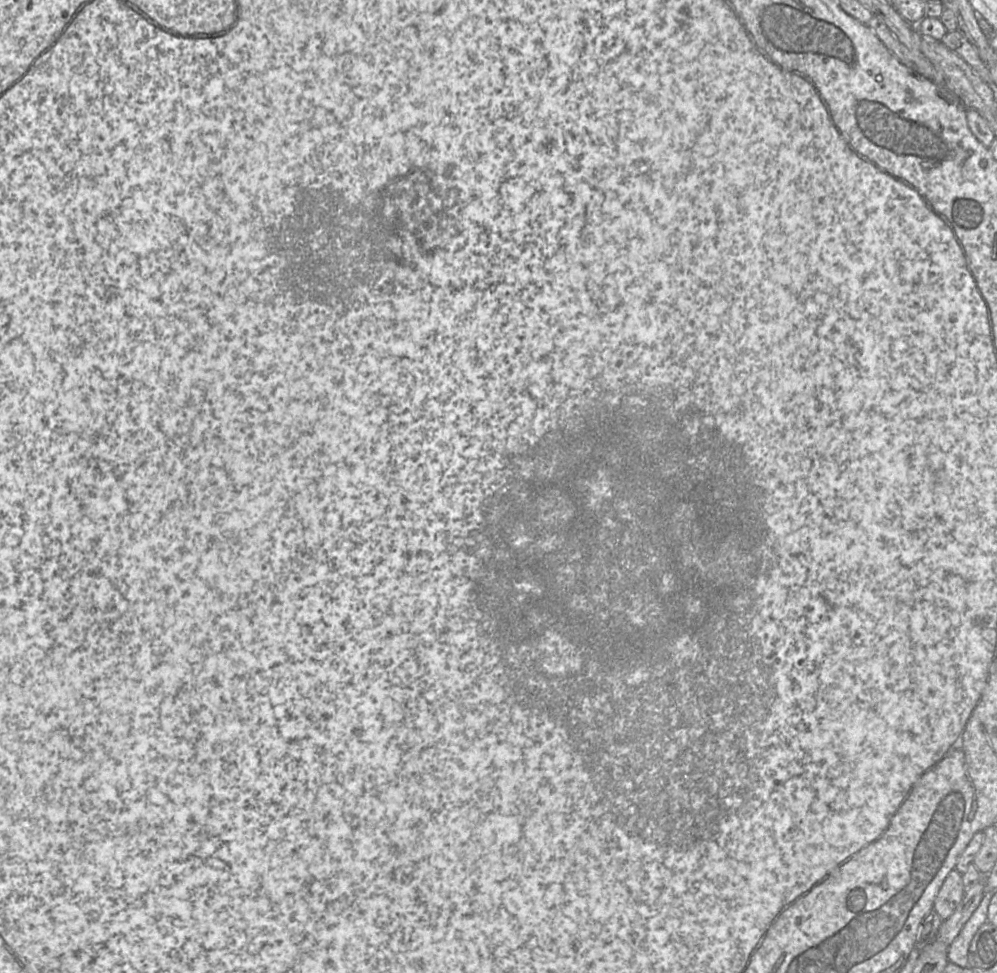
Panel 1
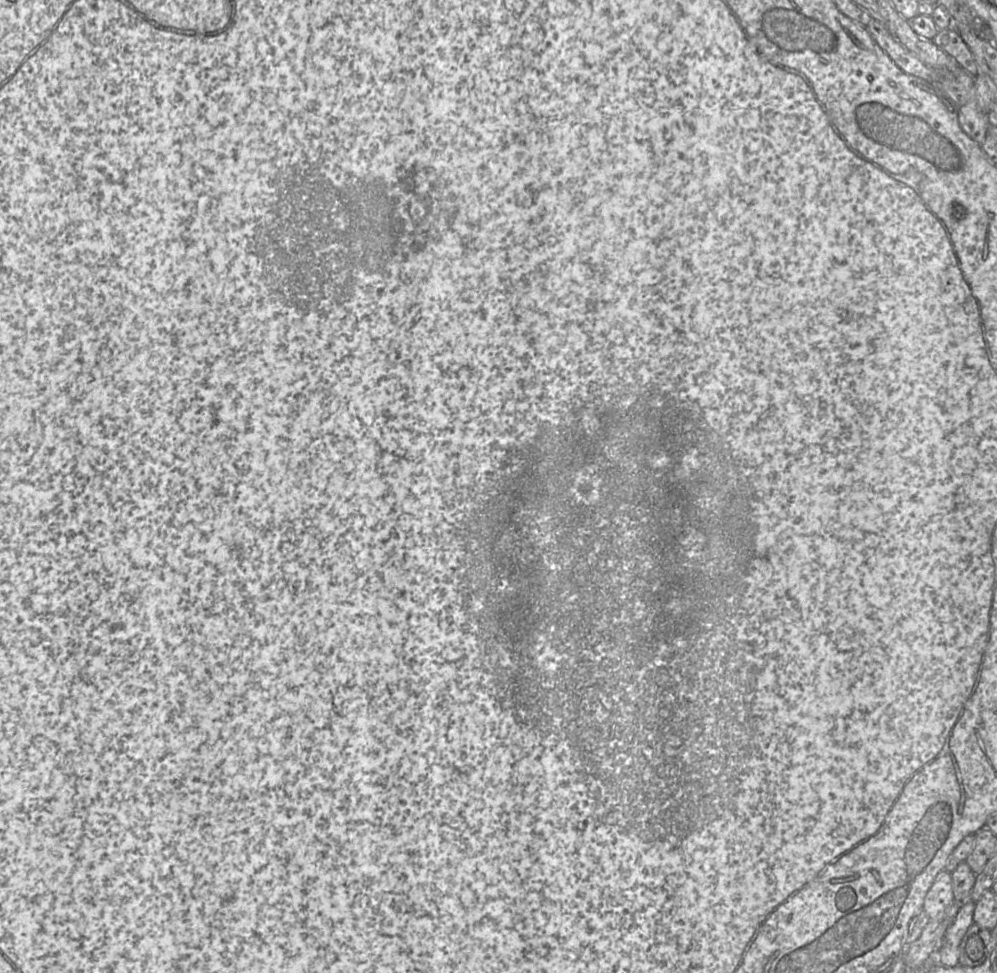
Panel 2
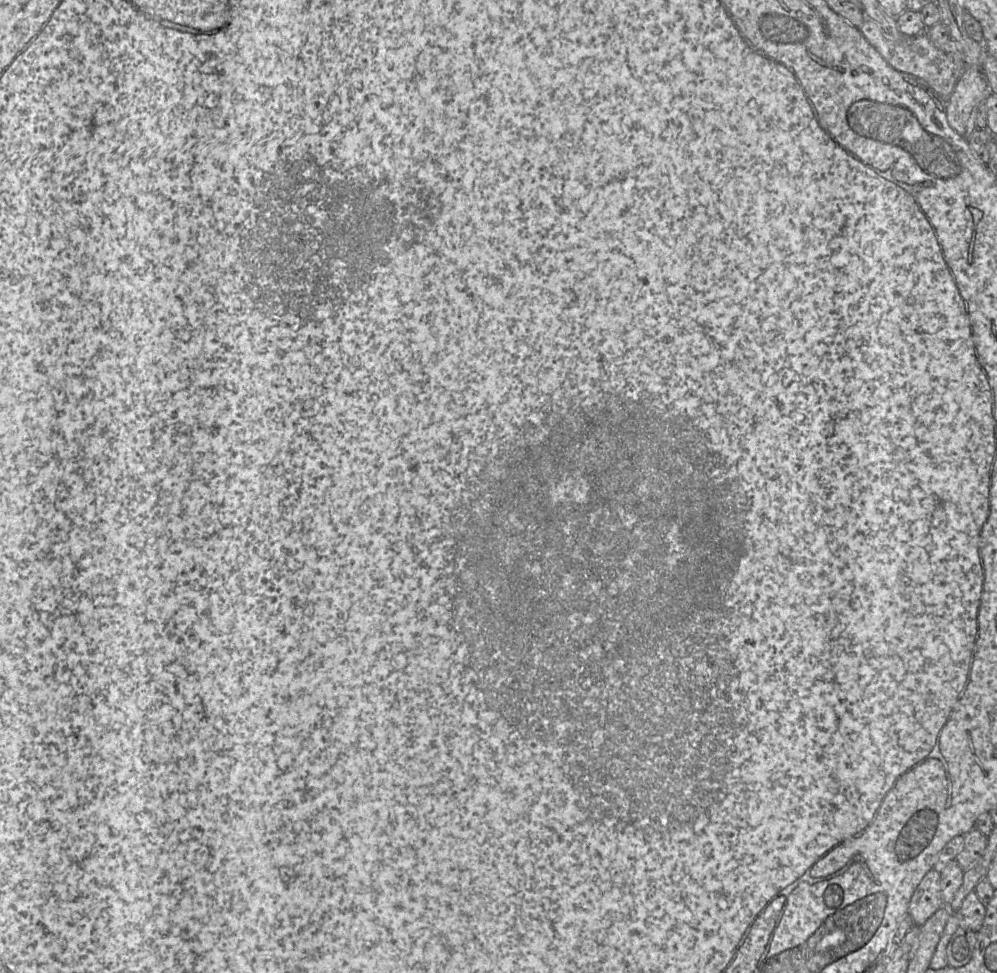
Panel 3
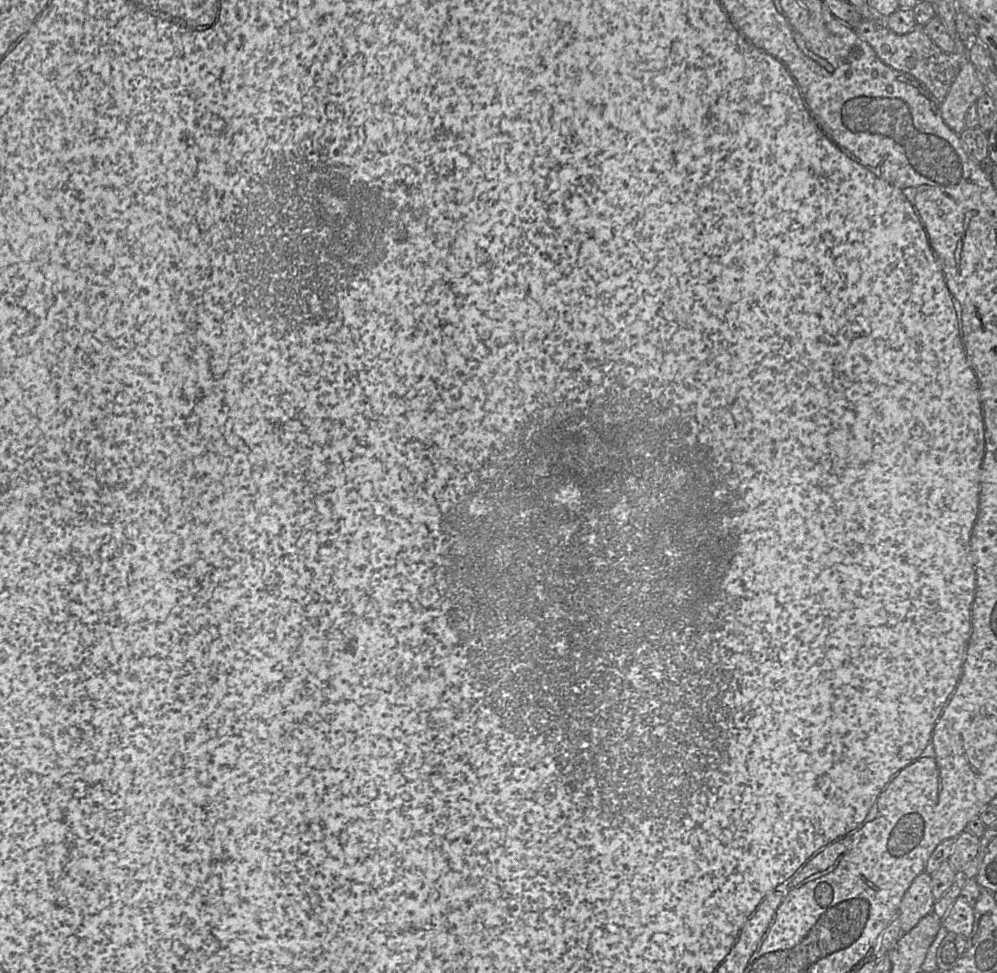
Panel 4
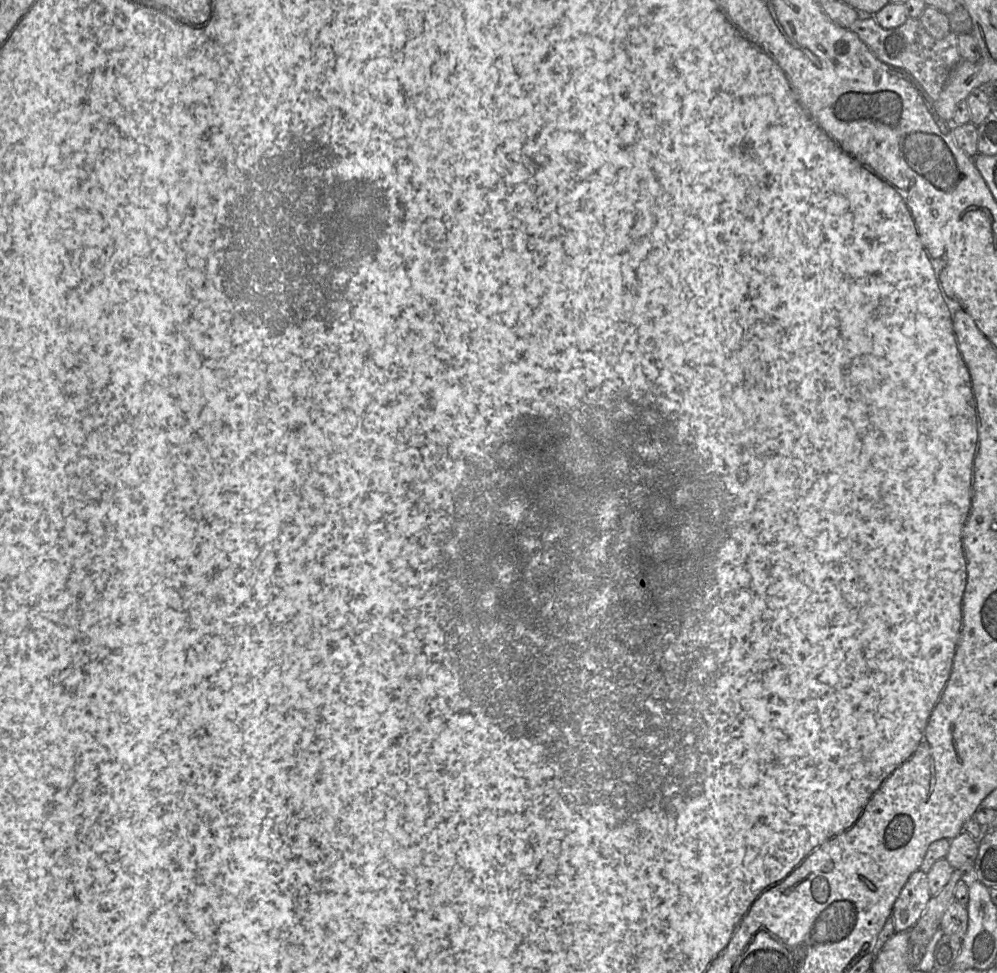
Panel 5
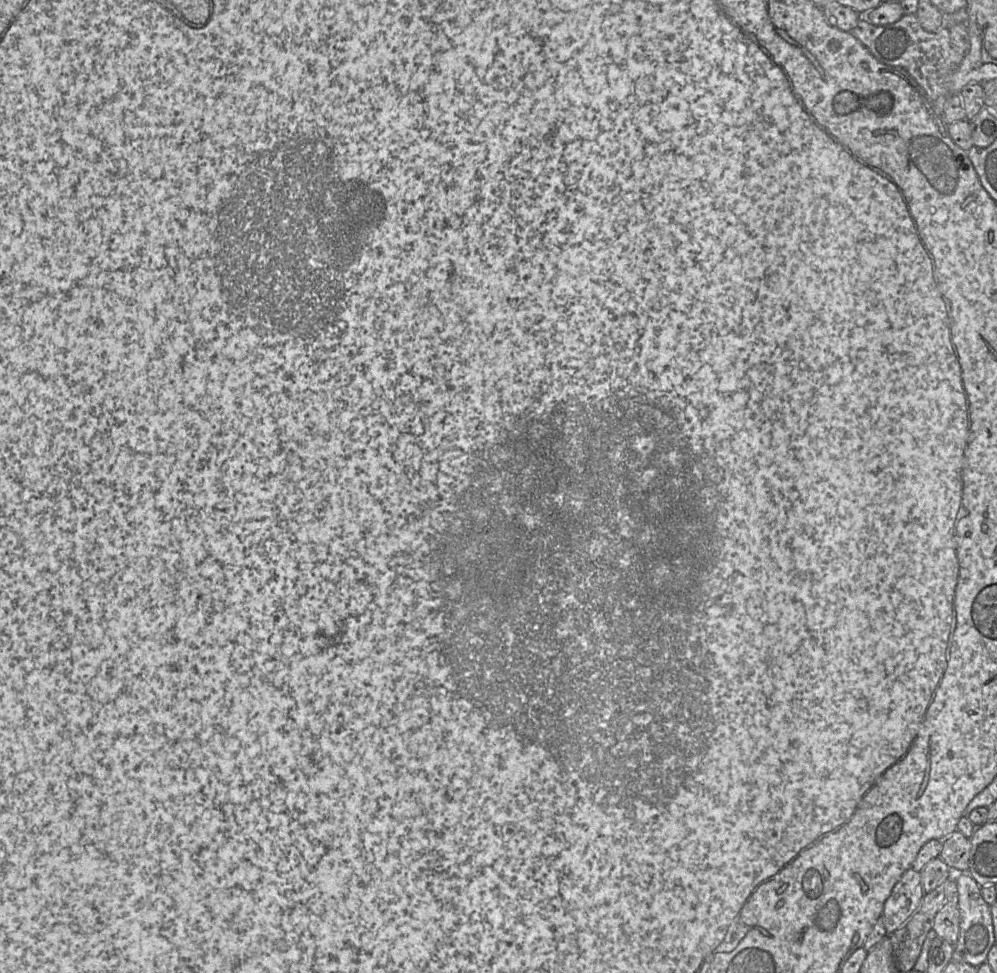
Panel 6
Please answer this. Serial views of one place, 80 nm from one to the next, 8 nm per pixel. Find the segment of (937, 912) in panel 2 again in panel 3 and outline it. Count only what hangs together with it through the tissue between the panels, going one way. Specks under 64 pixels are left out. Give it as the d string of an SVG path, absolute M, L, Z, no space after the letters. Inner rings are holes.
M932 869L915 889L909 902L908 915L914 927L921 927L943 906L940 873Z

